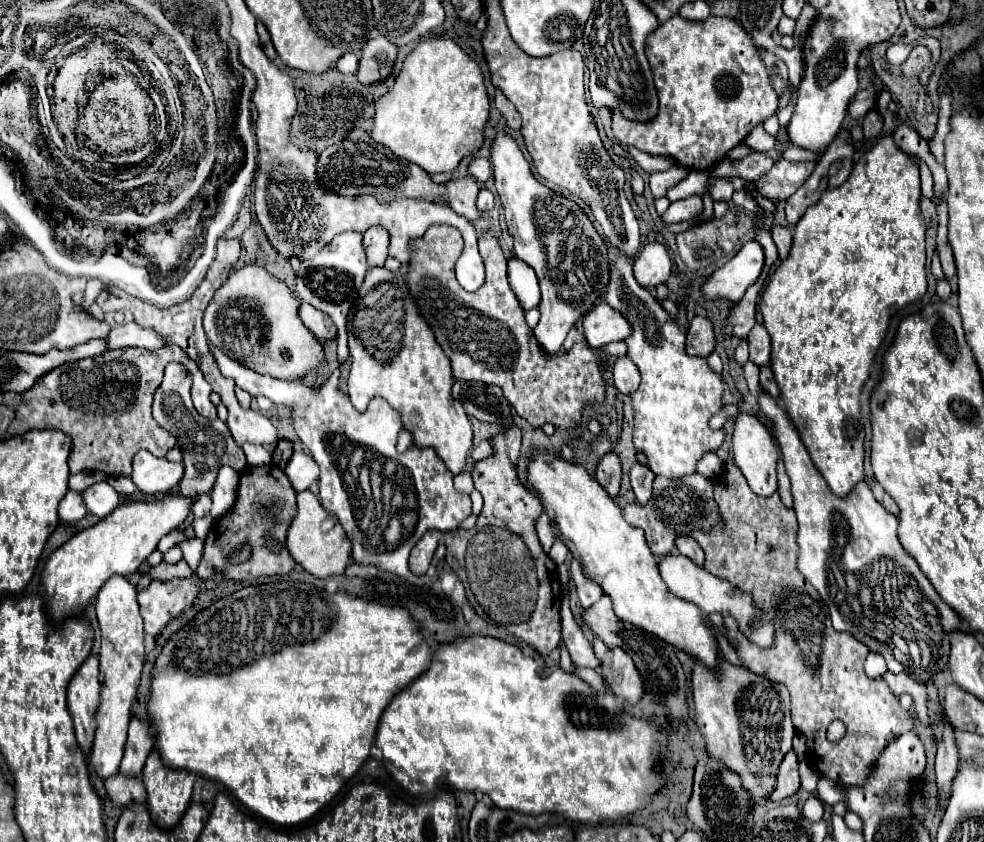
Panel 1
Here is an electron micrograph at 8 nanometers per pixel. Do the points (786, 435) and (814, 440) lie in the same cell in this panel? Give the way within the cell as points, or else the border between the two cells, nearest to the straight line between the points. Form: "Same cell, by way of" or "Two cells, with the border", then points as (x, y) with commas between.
Two cells, with the border (782, 407), (793, 422), (815, 467), (818, 468), (822, 478), (827, 482), (829, 489), (835, 495), (839, 497), (847, 496), (857, 483), (864, 481)

